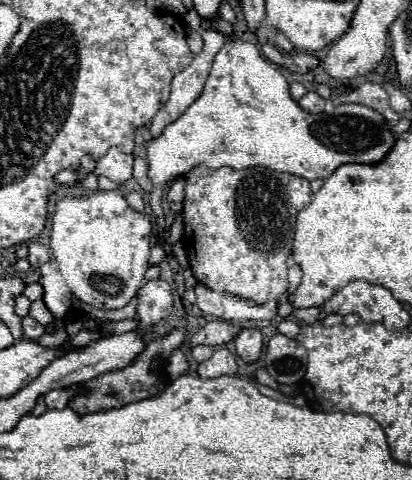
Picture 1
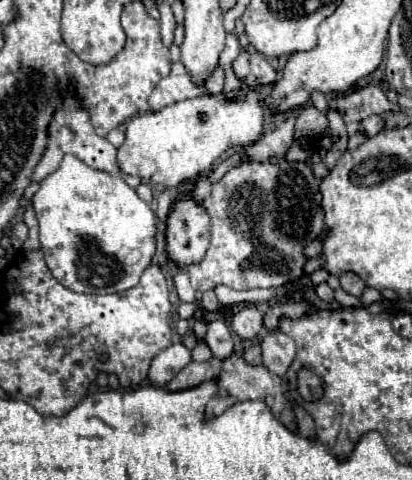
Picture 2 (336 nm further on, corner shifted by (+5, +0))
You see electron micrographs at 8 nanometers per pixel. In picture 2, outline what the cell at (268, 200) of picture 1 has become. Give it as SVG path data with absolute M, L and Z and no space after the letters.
M307 161L297 163L241 163L225 173L225 177L213 185L211 195L203 201L205 211L211 217L211 245L199 263L187 265L191 285L197 291L209 291L215 285L227 285L231 289L255 289L255 287L279 287L303 277L303 249L323 231L323 209L319 179L313 175Z

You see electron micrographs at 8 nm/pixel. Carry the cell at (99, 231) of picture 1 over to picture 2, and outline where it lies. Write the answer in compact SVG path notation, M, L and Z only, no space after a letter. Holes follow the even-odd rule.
M65 155L61 167L41 181L41 189L33 197L33 209L39 221L39 239L45 261L53 277L67 289L85 295L107 295L121 293L139 283L141 273L155 255L155 233L157 217L153 209L141 201L119 175L91 169L75 155ZM97 269L105 269L107 275L99 275Z

